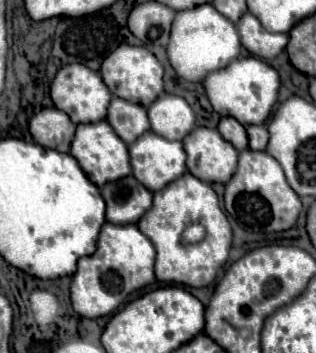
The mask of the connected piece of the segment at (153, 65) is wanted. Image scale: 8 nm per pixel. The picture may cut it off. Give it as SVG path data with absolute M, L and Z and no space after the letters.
M128 44L118 46L112 54L104 58L100 74L104 78L104 84L114 96L124 98L128 102L142 104L144 108L148 108L164 90L162 88L162 74L164 74L162 64L156 60L156 56L150 50L140 48L140 46L128 46Z

